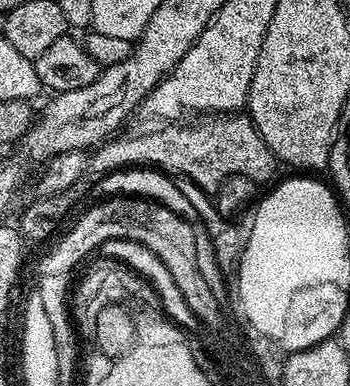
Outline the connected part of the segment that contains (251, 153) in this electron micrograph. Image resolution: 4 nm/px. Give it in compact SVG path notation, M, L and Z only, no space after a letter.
M214 114L209 118L198 118L195 124L187 122L170 122L165 126L154 126L151 132L142 132L139 136L122 136L111 138L101 146L93 149L88 164L98 171L98 174L117 172L119 169L131 169L135 166L153 166L164 173L175 177L187 176L198 188L203 188L209 194L217 193L220 185L230 176L247 176L255 182L266 180L274 172L276 157L274 151L260 138L256 126L246 114Z

